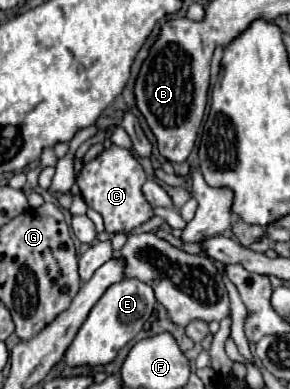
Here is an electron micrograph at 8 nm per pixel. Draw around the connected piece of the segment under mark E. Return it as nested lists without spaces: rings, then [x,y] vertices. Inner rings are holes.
[[[121,280],[107,288],[107,292],[99,298],[99,302],[91,308],[87,320],[79,328],[75,340],[67,348],[65,360],[69,366],[97,366],[97,364],[109,364],[127,342],[131,342],[141,330],[143,324],[149,320],[155,306],[155,294],[153,288],[143,284],[141,280]]]

